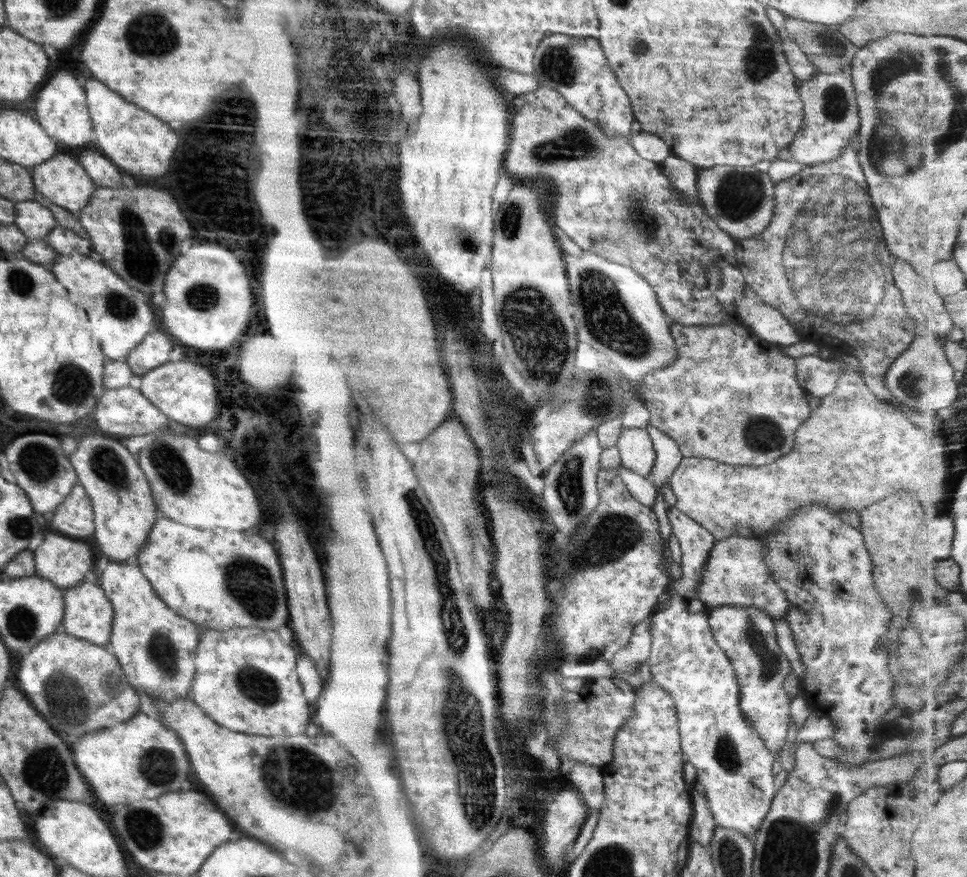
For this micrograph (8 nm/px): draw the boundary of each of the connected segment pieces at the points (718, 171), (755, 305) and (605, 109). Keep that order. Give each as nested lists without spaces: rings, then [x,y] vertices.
[[[715,166],[697,169],[696,192],[706,215],[733,239],[756,237],[769,226],[774,213],[774,181],[754,167]]]
[[[744,295],[734,301],[740,322],[755,332],[762,340],[777,346],[790,346],[801,340],[799,332],[767,302]]]
[[[567,34],[546,35],[535,50],[533,65],[540,85],[557,90],[576,112],[599,124],[608,136],[630,137],[632,134],[630,126],[632,126],[632,121],[635,120],[631,109],[631,100],[618,84],[616,75],[609,67],[607,58],[596,37],[580,39],[572,38]]]

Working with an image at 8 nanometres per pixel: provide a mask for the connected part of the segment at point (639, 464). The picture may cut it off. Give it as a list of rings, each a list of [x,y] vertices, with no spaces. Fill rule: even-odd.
[[[622,429],[616,448],[619,450],[620,465],[650,480],[649,474],[656,461],[656,451],[646,429]]]

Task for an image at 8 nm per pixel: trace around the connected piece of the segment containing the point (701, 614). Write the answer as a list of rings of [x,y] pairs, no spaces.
[[[675,507],[668,510],[667,517],[673,530],[672,533],[680,543],[682,551],[680,565],[683,577],[680,581],[675,580],[673,584],[670,584],[673,593],[669,600],[663,606],[656,606],[646,618],[649,620],[652,637],[648,660],[650,672],[658,688],[666,690],[666,694],[674,701],[681,749],[686,762],[697,768],[697,783],[701,784],[705,790],[704,798],[708,800],[715,820],[715,828],[738,830],[752,839],[770,810],[772,798],[778,792],[774,784],[775,775],[772,773],[772,768],[774,768],[774,762],[780,759],[780,752],[771,753],[765,747],[761,736],[754,732],[750,724],[744,720],[745,716],[739,707],[740,688],[734,676],[734,668],[730,666],[726,653],[714,640],[708,622],[709,608],[700,602],[697,595],[701,572],[716,541],[714,535]]]

